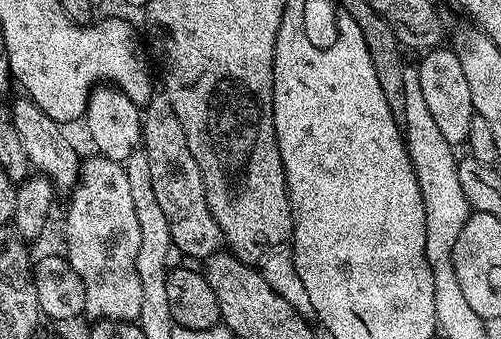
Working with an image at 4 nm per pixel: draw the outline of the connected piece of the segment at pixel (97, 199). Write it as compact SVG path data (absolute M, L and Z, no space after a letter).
M100 156L84 159L77 174L77 184L68 198L63 254L69 259L71 268L79 272L79 280L83 280L85 314L93 320L111 322L133 322L140 319L143 287L139 284L139 272L135 268L135 256L139 256L139 219L135 216L135 203L131 200L131 187L124 165Z

